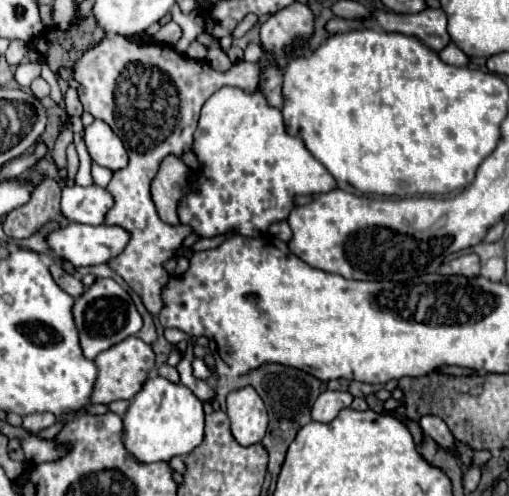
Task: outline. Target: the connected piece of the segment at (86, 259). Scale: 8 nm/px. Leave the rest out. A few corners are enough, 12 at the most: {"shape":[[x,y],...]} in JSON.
{"shape":[[69,223],[47,235],[53,255],[75,267],[117,257],[129,233]]}

